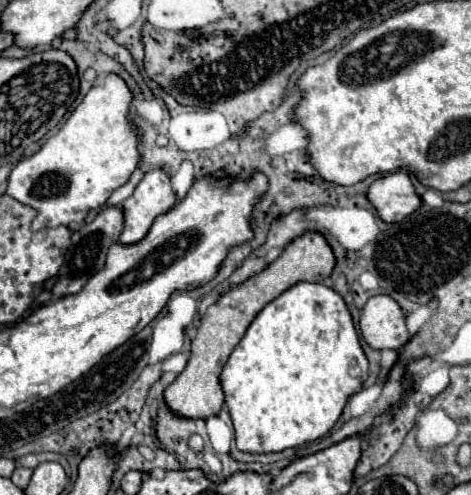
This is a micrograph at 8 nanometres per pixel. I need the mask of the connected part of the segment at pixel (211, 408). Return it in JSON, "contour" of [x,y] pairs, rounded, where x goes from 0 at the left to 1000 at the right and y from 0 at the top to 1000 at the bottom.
{"contour":[[[648,469],[643,477],[626,481],[601,513],[575,529],[550,554],[524,562],[524,570],[490,582],[478,590],[456,614],[448,614],[435,634],[427,638],[418,679],[406,691],[406,723],[393,747],[359,776],[346,792],[355,824],[384,844],[444,844],[448,836],[465,836],[473,820],[473,788],[465,776],[465,756],[495,711],[495,703],[516,683],[524,659],[537,651],[546,630],[584,606],[597,590],[618,582],[631,570],[665,570],[665,554],[703,554],[711,537],[711,517],[694,485],[673,469]]]}

